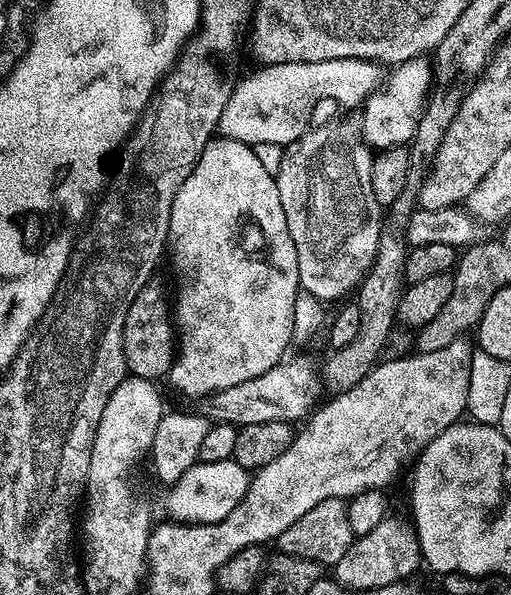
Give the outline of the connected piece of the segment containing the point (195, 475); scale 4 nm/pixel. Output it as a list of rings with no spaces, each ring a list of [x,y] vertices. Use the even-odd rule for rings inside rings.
[[[233,459],[191,464],[182,474],[182,478],[178,478],[178,482],[174,482],[167,489],[168,512],[172,515],[169,517],[178,524],[218,522],[226,518],[226,514],[230,514],[230,510],[234,510],[238,502],[242,502],[249,479],[249,469],[238,466],[238,462]]]

